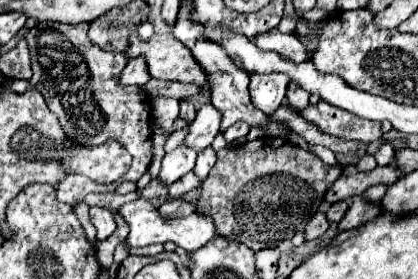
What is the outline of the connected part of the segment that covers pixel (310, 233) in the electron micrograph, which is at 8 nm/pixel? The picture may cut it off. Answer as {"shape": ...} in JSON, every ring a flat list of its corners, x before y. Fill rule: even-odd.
{"shape":[[317,212,317,214,309,220,309,224,305,226,305,240,315,240,315,238,319,238,321,234,327,232,327,228,329,228,329,220,325,218,325,214]]}

